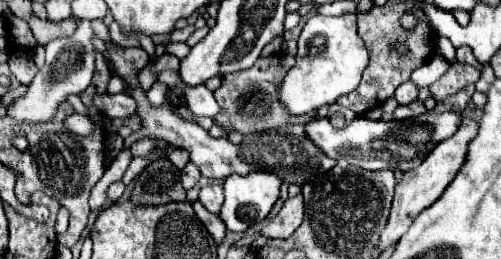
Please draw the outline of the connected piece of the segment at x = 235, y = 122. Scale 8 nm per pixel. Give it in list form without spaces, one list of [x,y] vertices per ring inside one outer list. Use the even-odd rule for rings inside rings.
[[[278,52],[268,58],[258,58],[258,62],[242,72],[226,74],[222,80],[222,86],[214,92],[214,98],[222,112],[214,118],[214,122],[224,128],[226,136],[230,132],[240,132],[240,134],[256,134],[256,132],[266,132],[274,130],[278,126],[288,126],[288,124],[306,124],[310,122],[318,110],[310,110],[310,114],[304,116],[292,116],[286,114],[286,108],[282,102],[278,102],[278,86],[282,84],[282,78],[286,72],[294,66],[294,56]],[[246,90],[246,92],[242,92]]]

